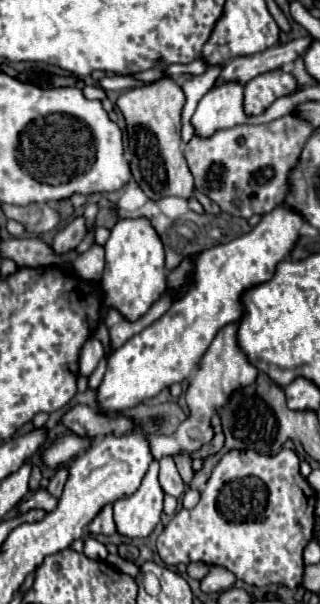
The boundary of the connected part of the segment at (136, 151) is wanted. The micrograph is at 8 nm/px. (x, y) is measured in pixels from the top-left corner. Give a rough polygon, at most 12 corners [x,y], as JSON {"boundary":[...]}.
{"boundary":[[172,78],[128,90],[130,168],[154,202],[192,198]]}

